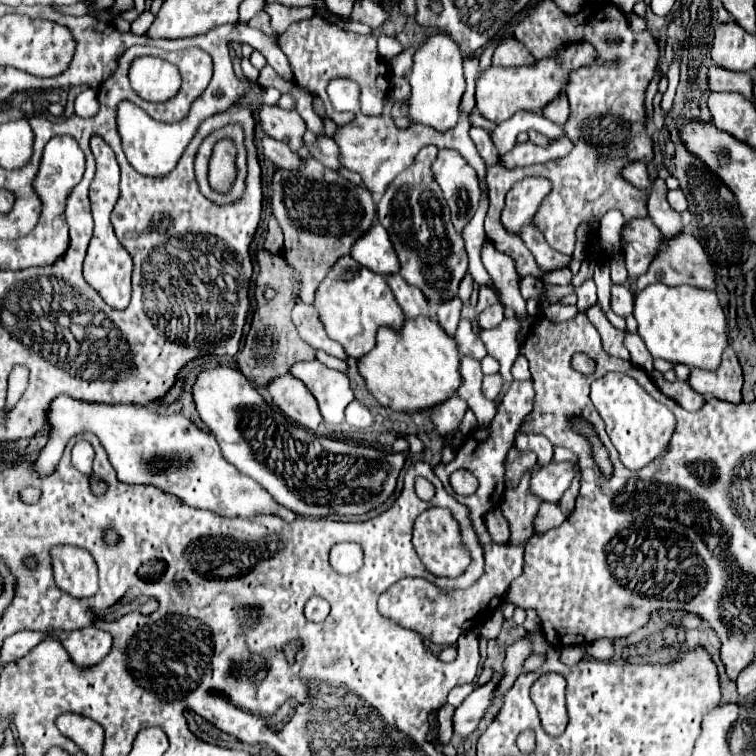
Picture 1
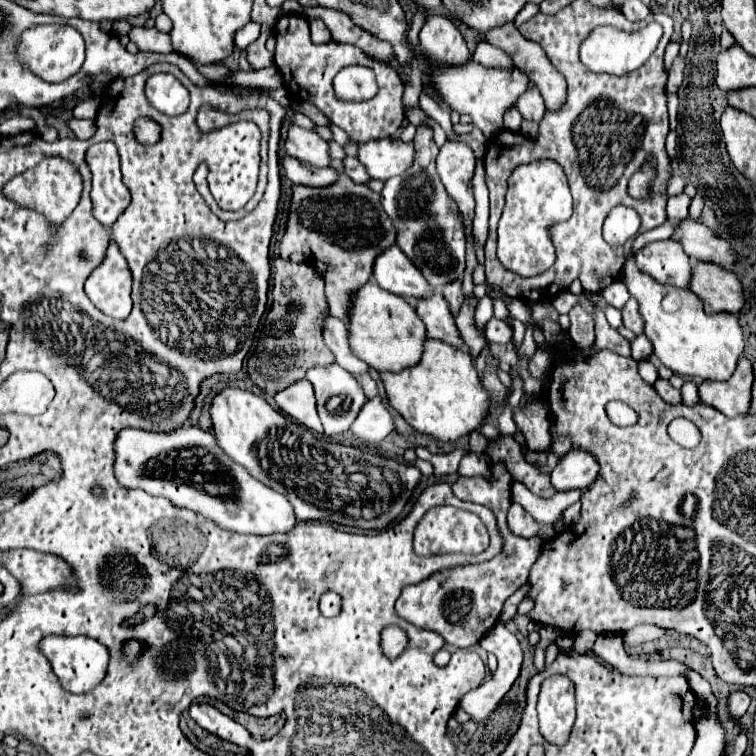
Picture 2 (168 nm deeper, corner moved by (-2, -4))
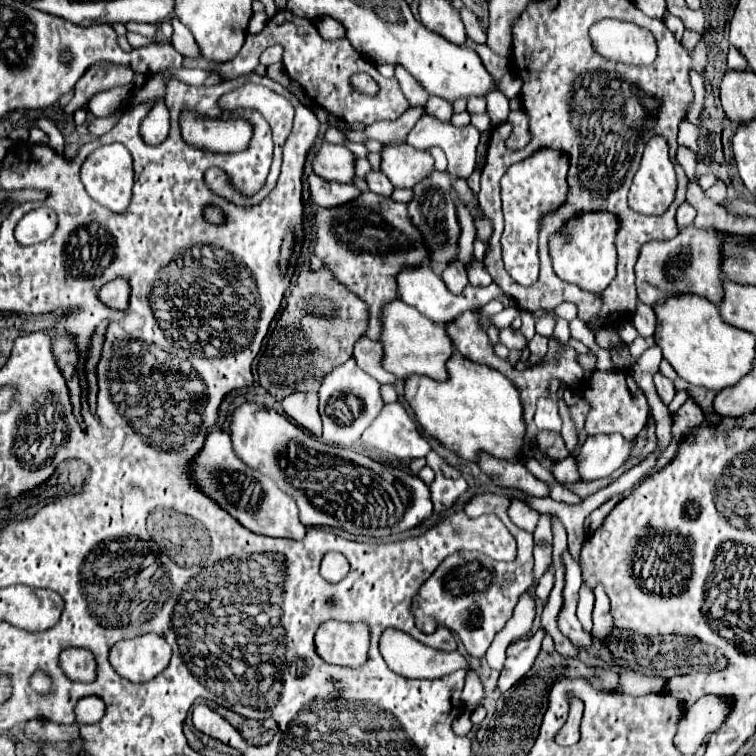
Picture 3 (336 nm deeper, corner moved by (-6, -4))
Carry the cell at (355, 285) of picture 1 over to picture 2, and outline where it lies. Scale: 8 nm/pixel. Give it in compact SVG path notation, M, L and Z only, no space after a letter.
M371 281L355 291L349 307L349 347L363 359L369 367L377 371L401 371L419 361L423 351L425 327L417 317L415 307L409 305L403 297L383 291Z

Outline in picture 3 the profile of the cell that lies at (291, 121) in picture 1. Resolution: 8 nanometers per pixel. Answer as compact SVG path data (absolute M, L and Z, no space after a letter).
M325 143L313 159L313 171L327 181L353 183L355 155L347 147Z

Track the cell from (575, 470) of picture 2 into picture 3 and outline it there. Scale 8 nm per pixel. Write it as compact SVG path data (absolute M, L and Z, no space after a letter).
M593 435L577 451L579 473L585 481L603 479L619 469L633 453L635 441L627 441L623 435Z

